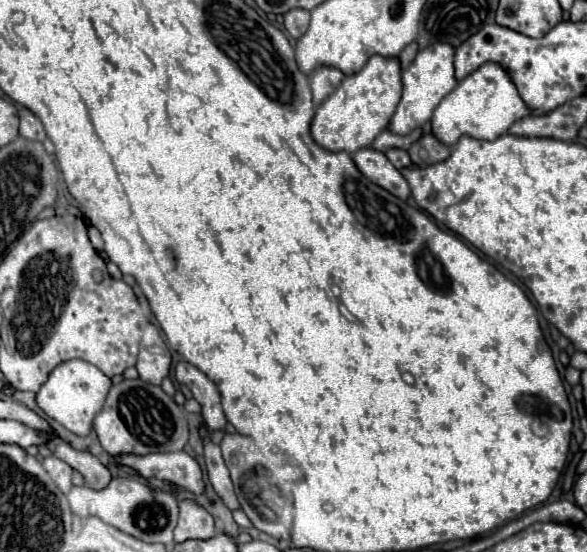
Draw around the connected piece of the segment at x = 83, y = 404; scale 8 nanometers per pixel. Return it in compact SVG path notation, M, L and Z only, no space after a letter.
M66 360L50 374L46 384L36 394L36 402L50 418L66 426L70 432L86 436L92 428L92 420L96 412L100 412L100 408L104 406L110 386L112 386L112 380L94 364L84 360Z

